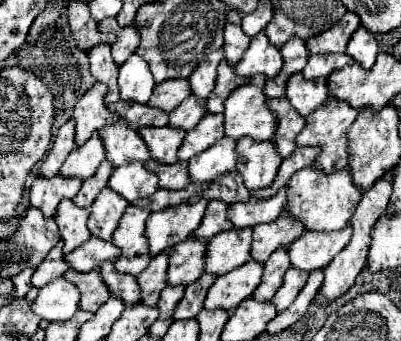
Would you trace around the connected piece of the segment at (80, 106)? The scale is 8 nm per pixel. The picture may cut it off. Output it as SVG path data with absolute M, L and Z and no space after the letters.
M95 82L91 90L75 104L73 116L75 118L75 142L81 146L85 144L93 132L101 130L107 124L115 124L119 114L111 114L111 110L103 104L103 96L107 94L107 86L103 82Z

